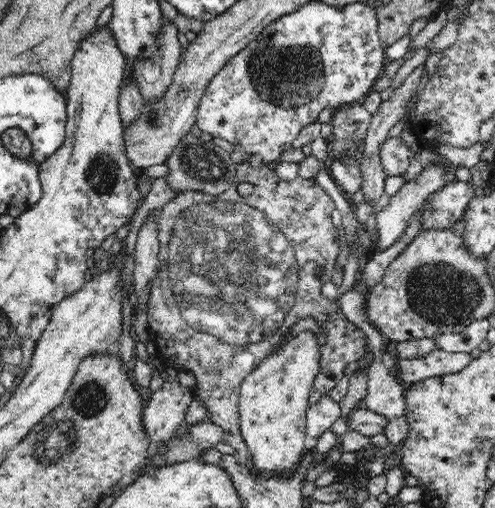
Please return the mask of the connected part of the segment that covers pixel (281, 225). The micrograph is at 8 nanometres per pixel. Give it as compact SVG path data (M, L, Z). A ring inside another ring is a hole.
M250 156L236 163L234 177L234 183L252 183L254 190L247 198L240 197L236 187L224 191L222 195L179 190L159 211L159 262L146 309L148 335L157 347L159 358L179 371L187 370L194 374L194 396L207 407L207 418L223 429L222 442L234 447L234 455L240 465L250 464L238 410L242 382L260 365L262 359L283 347L287 331L306 317L312 317L326 329L328 343L320 346L320 367L313 383L313 391L321 394L334 389L344 377L346 365L366 353L367 340L364 331L346 318L340 309L340 302L336 304L335 300L320 293L322 286L331 282L336 259L340 255L336 241L339 224L334 201L313 178L298 176L292 181L284 181L265 164L253 168L248 163L249 159ZM320 265L326 270L323 278L315 274Z

